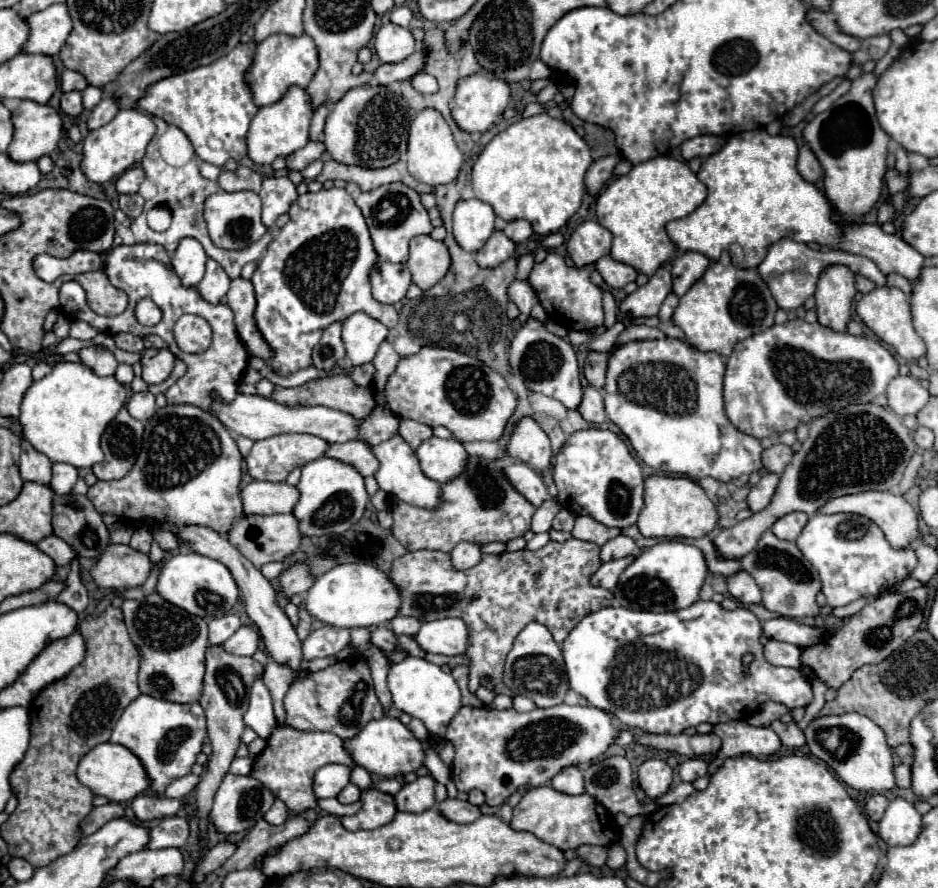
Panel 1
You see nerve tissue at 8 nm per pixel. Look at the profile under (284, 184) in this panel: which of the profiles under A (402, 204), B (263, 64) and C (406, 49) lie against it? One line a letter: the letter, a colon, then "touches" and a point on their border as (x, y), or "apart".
A: apart
B: apart
C: apart

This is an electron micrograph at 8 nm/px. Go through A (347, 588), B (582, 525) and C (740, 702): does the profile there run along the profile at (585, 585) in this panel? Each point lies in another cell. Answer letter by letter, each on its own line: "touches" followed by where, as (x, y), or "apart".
A: touches (399, 591)
B: touches (587, 540)
C: touches (583, 618)

